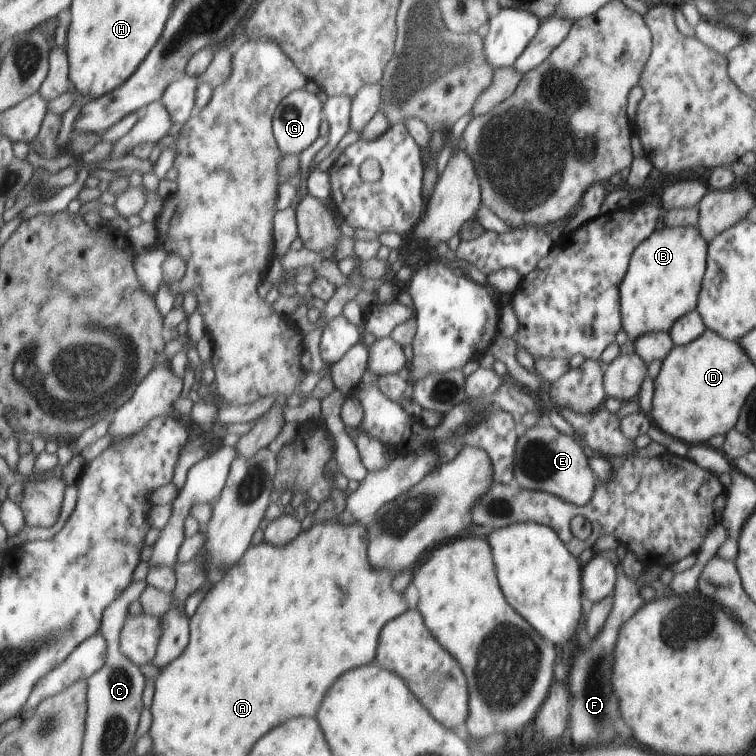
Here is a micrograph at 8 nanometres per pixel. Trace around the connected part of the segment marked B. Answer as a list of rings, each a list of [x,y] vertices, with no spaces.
[[[663,226],[639,243],[639,252],[631,256],[627,280],[623,280],[623,330],[627,340],[647,332],[669,332],[689,311],[696,308],[706,267],[707,241],[695,226]]]

